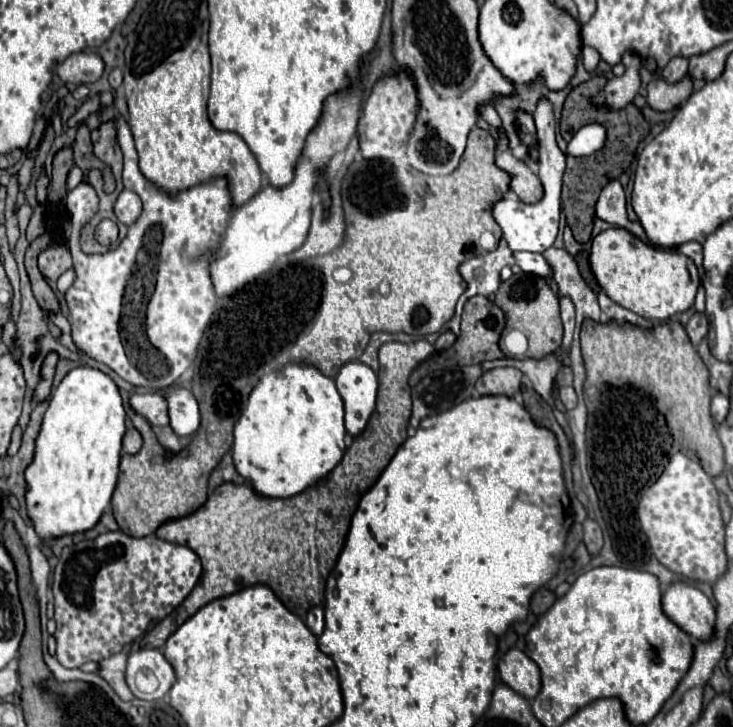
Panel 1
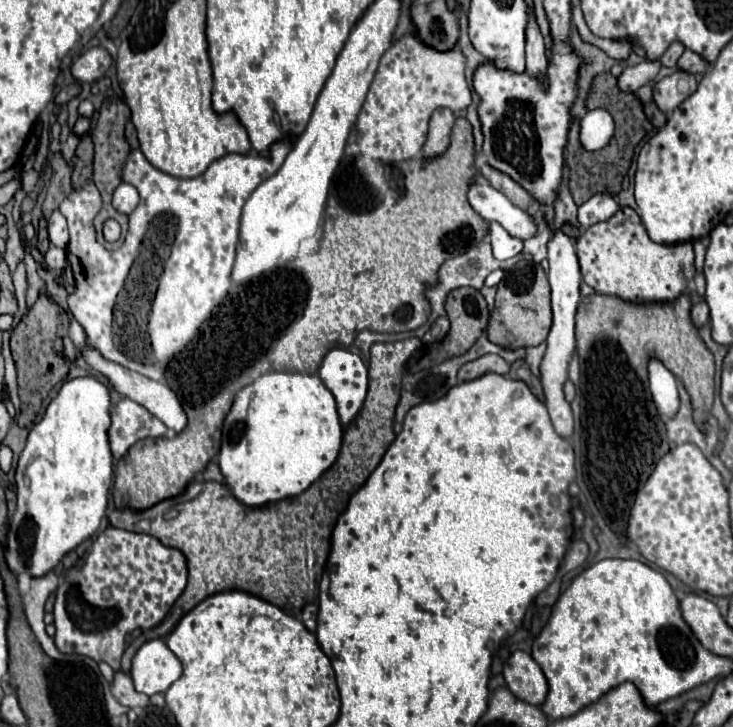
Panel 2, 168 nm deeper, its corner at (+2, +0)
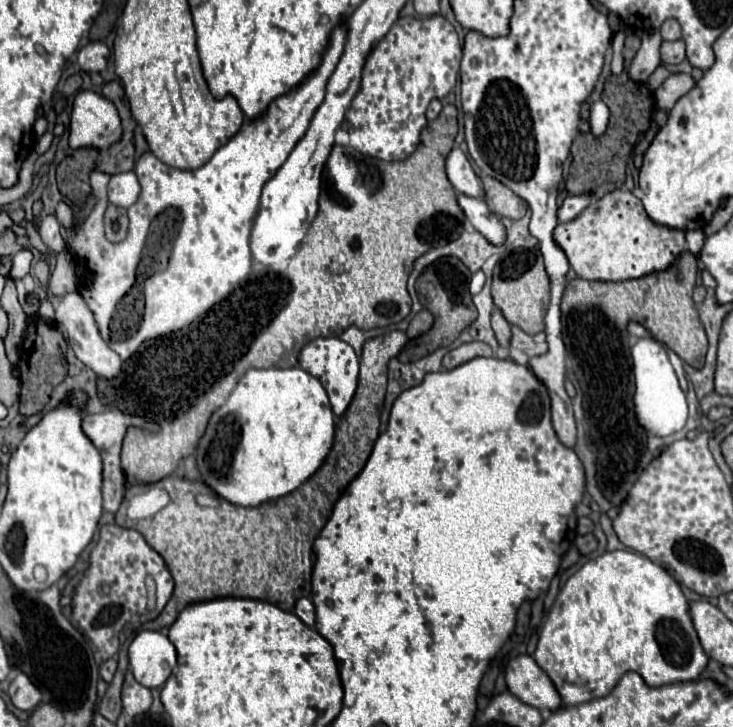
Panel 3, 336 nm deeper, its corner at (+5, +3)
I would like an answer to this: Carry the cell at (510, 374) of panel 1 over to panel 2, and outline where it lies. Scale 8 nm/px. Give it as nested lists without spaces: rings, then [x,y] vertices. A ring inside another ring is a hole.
[[[488,353],[488,355],[482,355],[482,357],[470,361],[470,363],[464,363],[458,369],[458,381],[470,381],[470,379],[476,379],[490,371],[504,375],[504,373],[508,373],[508,369],[510,369],[510,365],[500,355]]]

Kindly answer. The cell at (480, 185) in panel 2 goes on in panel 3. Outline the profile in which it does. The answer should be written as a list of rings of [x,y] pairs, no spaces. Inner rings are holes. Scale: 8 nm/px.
[[[453,148],[447,158],[447,176],[459,194],[471,198],[485,198],[485,190],[479,176],[473,172],[467,156],[459,148]]]

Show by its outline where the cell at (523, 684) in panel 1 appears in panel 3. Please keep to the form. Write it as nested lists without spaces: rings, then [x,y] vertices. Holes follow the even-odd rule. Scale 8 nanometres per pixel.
[[[519,654],[507,662],[505,680],[509,692],[533,708],[557,710],[561,706],[553,682],[529,654]]]

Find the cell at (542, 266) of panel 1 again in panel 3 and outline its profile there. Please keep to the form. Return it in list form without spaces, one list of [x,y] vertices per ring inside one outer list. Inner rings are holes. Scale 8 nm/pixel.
[[[457,194],[457,198],[459,198],[461,210],[465,212],[465,216],[473,224],[473,228],[477,232],[481,232],[483,238],[491,246],[503,246],[507,240],[507,232],[505,232],[501,218],[495,212],[491,212],[487,208],[487,204],[479,198],[465,198],[463,194]]]

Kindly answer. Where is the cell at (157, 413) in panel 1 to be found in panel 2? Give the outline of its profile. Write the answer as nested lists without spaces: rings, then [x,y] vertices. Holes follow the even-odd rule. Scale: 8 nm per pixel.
[[[122,399],[110,411],[110,451],[114,461],[118,461],[136,441],[146,437],[164,437],[168,427],[154,417],[148,409],[134,403],[132,399]]]

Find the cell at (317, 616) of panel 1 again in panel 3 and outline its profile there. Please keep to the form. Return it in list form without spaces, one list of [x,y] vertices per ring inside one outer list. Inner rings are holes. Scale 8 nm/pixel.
[[[301,598],[297,600],[295,604],[295,614],[307,624],[307,626],[315,626],[315,608],[313,608],[313,602],[311,598]]]

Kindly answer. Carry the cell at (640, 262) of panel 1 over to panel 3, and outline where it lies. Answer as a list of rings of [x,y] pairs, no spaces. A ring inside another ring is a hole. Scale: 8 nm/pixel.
[[[613,190],[611,194],[593,202],[573,222],[559,224],[555,238],[557,244],[565,250],[577,276],[599,282],[633,280],[653,272],[669,270],[687,250],[683,230],[655,226],[647,218],[641,200],[623,190]]]

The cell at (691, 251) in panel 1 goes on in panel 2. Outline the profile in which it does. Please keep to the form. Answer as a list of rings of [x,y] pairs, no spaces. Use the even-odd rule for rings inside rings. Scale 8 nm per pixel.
[[[598,193],[578,207],[578,223],[582,227],[590,227],[598,221],[606,221],[618,211],[618,207],[620,205],[614,201],[614,197],[608,193]]]

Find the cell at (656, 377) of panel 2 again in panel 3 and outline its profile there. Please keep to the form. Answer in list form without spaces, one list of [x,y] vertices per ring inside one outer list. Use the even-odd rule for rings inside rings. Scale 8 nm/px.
[[[639,338],[633,348],[633,370],[635,370],[635,410],[641,426],[657,436],[669,436],[681,430],[687,422],[687,402],[679,388],[675,370],[669,362],[667,350],[653,338]]]

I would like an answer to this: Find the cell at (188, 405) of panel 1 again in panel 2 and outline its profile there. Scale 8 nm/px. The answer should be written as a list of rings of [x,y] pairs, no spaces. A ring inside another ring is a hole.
[[[72,319],[72,323],[69,325],[68,336],[72,339],[74,347],[80,351],[80,355],[84,357],[84,361],[86,361],[94,371],[102,373],[102,375],[110,381],[110,385],[112,385],[120,395],[124,395],[124,397],[128,397],[128,399],[140,403],[142,407],[146,407],[152,415],[156,415],[166,427],[174,429],[176,433],[180,433],[180,431],[184,429],[184,425],[186,425],[186,415],[184,415],[184,411],[182,411],[180,401],[178,401],[176,395],[170,391],[170,387],[166,387],[164,383],[158,383],[158,381],[150,381],[148,377],[144,377],[144,375],[140,375],[140,373],[134,373],[134,371],[130,371],[130,369],[126,369],[126,367],[114,363],[114,361],[104,359],[98,349],[92,349],[92,347],[88,345],[86,333],[84,333],[82,325],[80,325],[76,319]]]

